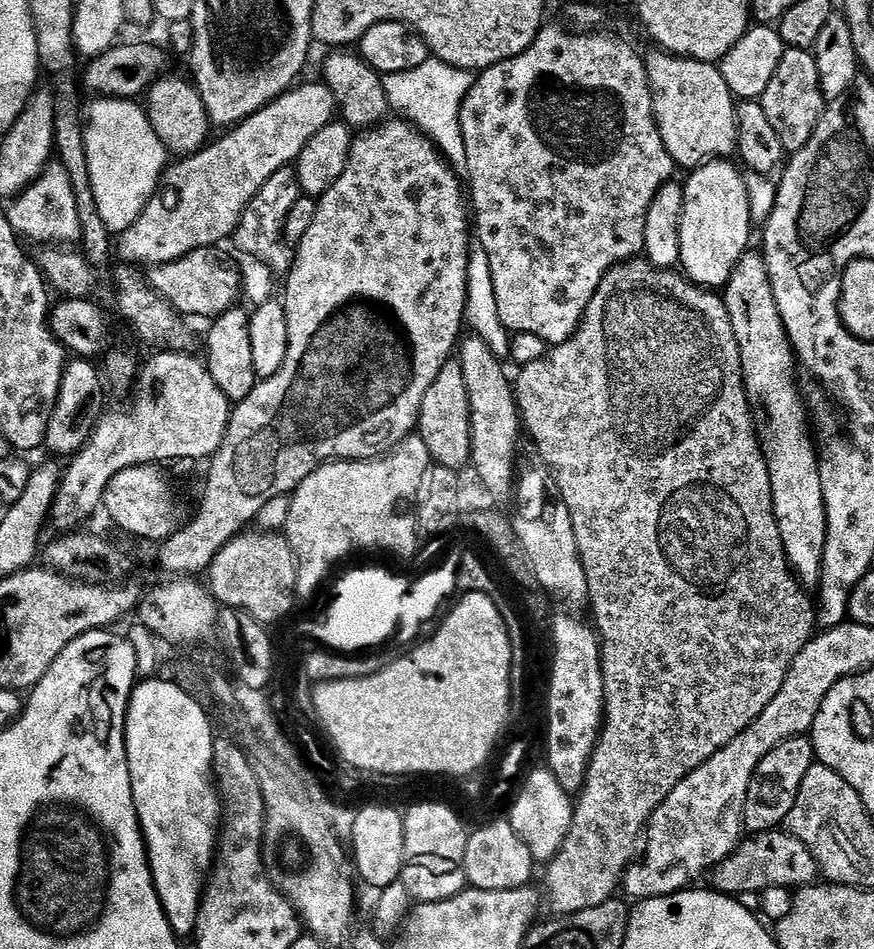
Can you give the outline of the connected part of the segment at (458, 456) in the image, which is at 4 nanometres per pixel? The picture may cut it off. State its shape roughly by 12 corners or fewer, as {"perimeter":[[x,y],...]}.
{"perimeter":[[459,359],[422,398],[418,435],[441,468],[471,461],[471,406]]}

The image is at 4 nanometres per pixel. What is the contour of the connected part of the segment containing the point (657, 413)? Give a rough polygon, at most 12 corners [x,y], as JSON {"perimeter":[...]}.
{"perimeter":[[615,264],[514,380],[604,722],[553,913],[782,690],[788,563],[723,299]]}

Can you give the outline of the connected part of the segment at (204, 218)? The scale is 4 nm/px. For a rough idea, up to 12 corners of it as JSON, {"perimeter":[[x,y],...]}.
{"perimeter":[[289,88],[169,163],[121,261],[169,264],[233,236],[254,194],[333,123]]}

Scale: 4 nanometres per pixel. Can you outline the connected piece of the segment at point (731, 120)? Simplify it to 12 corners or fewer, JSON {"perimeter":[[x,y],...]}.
{"perimeter":[[647,53],[656,125],[695,170],[736,152],[737,101],[712,62]]}

